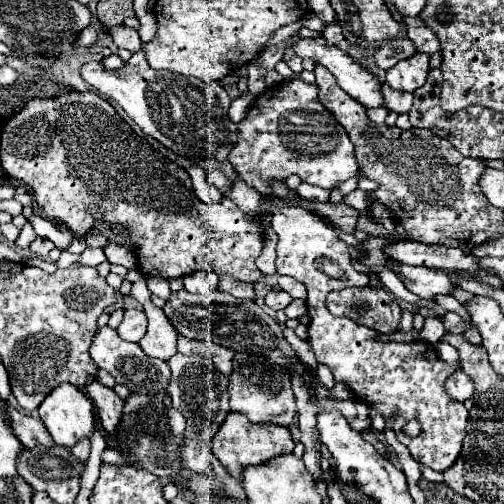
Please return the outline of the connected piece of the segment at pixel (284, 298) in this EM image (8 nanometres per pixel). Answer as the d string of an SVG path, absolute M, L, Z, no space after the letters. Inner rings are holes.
M272 290L272 292L266 294L264 302L266 302L266 306L270 306L272 310L284 310L284 308L292 302L292 298L290 298L290 294L286 294L284 290Z

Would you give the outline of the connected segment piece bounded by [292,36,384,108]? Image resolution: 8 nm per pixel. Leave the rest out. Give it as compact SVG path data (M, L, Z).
M316 36L316 38L304 38L304 40L298 40L294 46L294 52L296 56L300 58L310 58L314 62L320 62L322 66L326 66L334 78L338 80L338 86L348 92L354 100L358 100L364 108L378 108L378 106L384 106L384 96L382 96L382 84L378 82L378 78L366 70L364 66L360 66L356 60L352 60L346 52L342 52L340 48L336 46L330 46L322 36Z

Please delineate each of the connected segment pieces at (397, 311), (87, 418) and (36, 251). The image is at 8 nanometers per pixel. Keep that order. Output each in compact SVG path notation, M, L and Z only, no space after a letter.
M382 286L378 288L346 288L342 292L330 292L326 306L336 316L346 316L362 326L370 326L380 334L398 330L402 308Z
M70 384L54 388L38 408L40 420L58 446L72 448L80 438L94 434L92 402Z
M36 238L36 240L28 246L28 252L34 254L34 256L44 258L44 256L48 256L48 252L50 252L52 248L54 248L54 244L52 244L50 240L46 240L46 238Z

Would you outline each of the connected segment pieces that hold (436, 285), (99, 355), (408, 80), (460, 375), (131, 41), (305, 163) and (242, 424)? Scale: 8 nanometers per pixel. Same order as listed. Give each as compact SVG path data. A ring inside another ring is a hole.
M400 264L398 268L400 268L398 276L404 282L404 286L420 298L434 298L438 294L450 294L456 288L442 270L406 266L406 264Z
M110 326L96 330L94 340L90 344L90 358L96 362L98 368L104 368L106 372L110 372L118 384L126 384L130 388L130 392L138 392L138 394L166 392L166 382L168 382L168 376L170 376L168 364L164 360L146 356L144 350L138 344L122 340L118 336L118 332L112 330Z
M414 54L412 58L406 58L402 62L398 62L396 66L392 66L386 72L386 84L392 86L394 90L402 90L402 92L414 92L416 88L420 88L426 82L428 76L428 54Z
M458 370L450 376L450 382L446 382L446 390L458 402L464 402L466 398L470 398L474 394L474 382L468 374L464 374L464 370Z
M120 26L120 28L114 28L112 32L112 38L114 38L114 44L118 48L126 48L128 52L138 52L142 42L140 42L140 36L138 36L138 30L132 30L132 28L126 28L126 26Z
M294 80L274 90L268 88L264 94L256 98L246 118L238 124L238 140L234 142L228 160L240 174L240 178L250 186L254 186L262 196L272 194L270 188L272 180L284 182L290 174L298 174L308 184L334 190L340 182L352 178L358 172L358 162L354 158L354 144L346 136L344 128L336 122L336 118L332 118L332 114L318 102L316 84L306 84L302 80Z
M228 412L226 420L218 428L218 432L212 438L212 450L222 462L222 466L230 472L232 478L238 478L242 472L242 466L252 466L258 462L266 462L266 458L274 458L274 454L286 454L286 450L294 450L294 442L290 438L288 428L278 426L274 422L262 422L256 424L248 420L240 412Z

